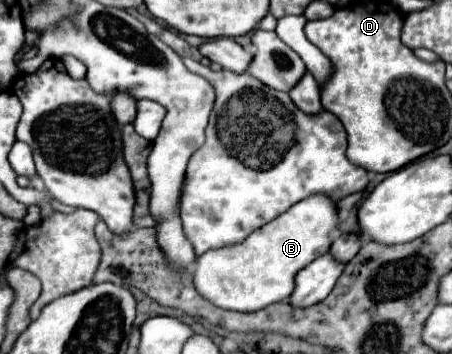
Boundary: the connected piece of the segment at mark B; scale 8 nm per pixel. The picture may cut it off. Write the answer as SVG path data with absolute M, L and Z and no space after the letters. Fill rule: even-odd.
M321 193L311 195L243 241L211 249L197 257L195 287L213 305L229 311L259 311L261 307L283 301L295 289L297 271L329 251L329 235L337 229L337 223L339 211L335 199Z

